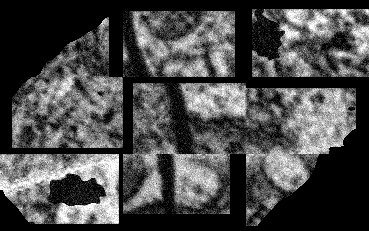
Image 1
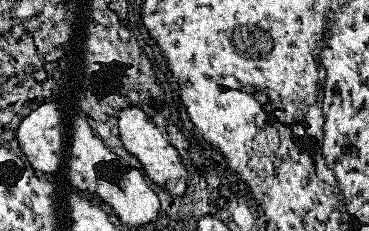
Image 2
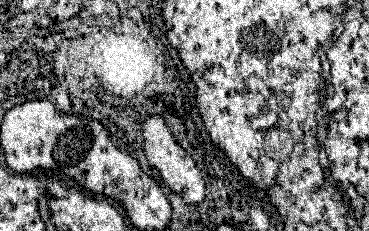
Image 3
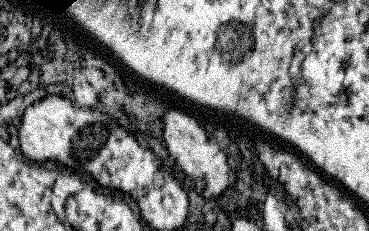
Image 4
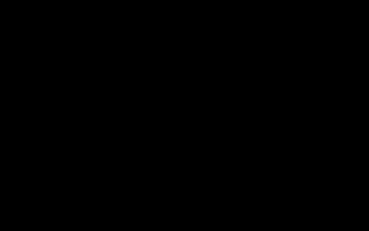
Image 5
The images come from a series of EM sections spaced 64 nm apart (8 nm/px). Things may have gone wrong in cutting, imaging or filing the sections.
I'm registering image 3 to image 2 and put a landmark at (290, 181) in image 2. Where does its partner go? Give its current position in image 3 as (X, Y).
(306, 183)

